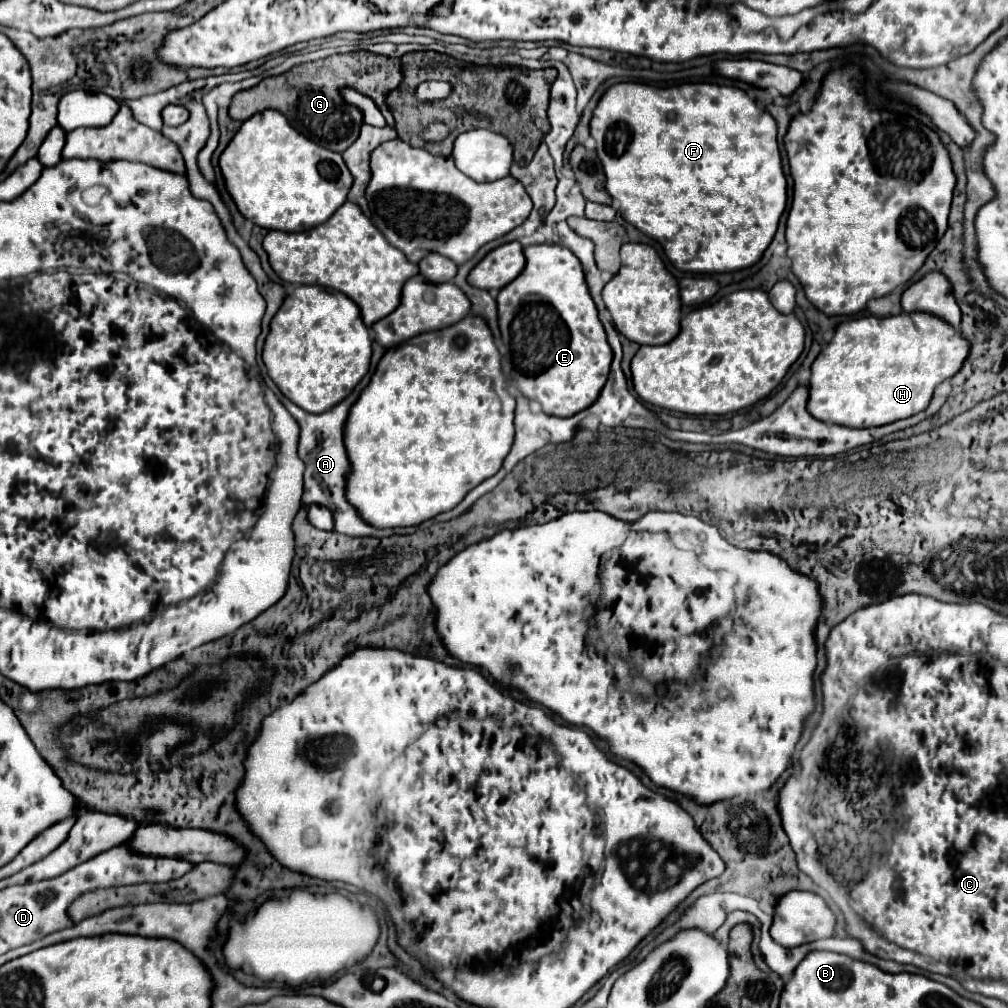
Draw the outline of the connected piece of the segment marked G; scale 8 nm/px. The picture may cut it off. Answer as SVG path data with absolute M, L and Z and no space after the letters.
M363 50L335 54L299 64L281 76L265 78L257 86L237 92L231 100L229 116L233 120L243 122L257 112L273 108L279 110L291 122L291 126L295 126L295 130L311 138L315 144L329 148L333 152L345 152L357 140L357 132L361 126L361 112L341 98L339 88L351 86L361 94L375 98L375 104L385 104L385 96L393 88L397 88L401 78L403 76L399 58L379 56Z

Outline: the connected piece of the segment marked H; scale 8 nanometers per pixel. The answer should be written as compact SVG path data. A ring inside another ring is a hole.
M901 312L887 318L865 316L847 320L837 326L831 342L819 352L811 366L807 410L821 422L835 422L851 428L883 426L915 416L929 406L933 388L945 378L951 378L955 370L961 368L963 360L967 358L967 350L969 342L961 338L961 334L953 326L931 314Z

